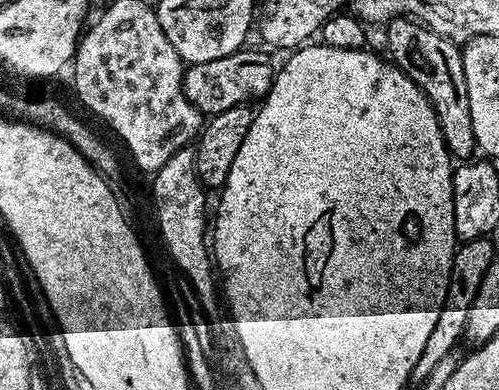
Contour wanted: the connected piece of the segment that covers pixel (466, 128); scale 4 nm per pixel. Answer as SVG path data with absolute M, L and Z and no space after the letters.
M398 17L395 21L387 21L384 32L387 49L385 52L389 60L397 69L404 71L404 75L408 75L408 79L412 79L412 83L416 83L416 87L420 87L432 103L451 158L473 158L478 149L478 140L476 131L472 131L472 107L468 107L470 92L464 79L461 48L444 35L436 35L436 31L419 21L413 21L411 17Z

